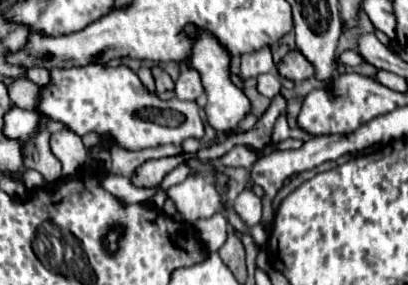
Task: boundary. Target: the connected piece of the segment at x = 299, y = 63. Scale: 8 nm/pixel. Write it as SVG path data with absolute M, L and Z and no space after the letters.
M293 49L293 51L289 51L277 65L277 73L281 75L281 77L285 77L285 79L291 79L291 81L303 81L303 79L309 79L309 77L313 77L313 73L315 73L315 69L313 69L313 65L297 51L297 49Z

